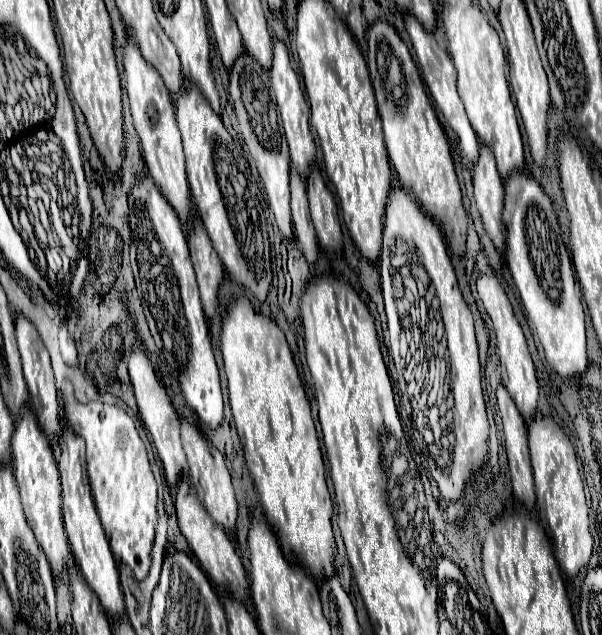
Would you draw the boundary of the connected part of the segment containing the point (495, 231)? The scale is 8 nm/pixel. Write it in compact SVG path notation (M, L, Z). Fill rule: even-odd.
M485 145L481 147L479 161L473 167L473 189L483 227L491 237L495 249L503 255L505 253L505 225L501 219L503 181L497 173L493 151L489 151Z

